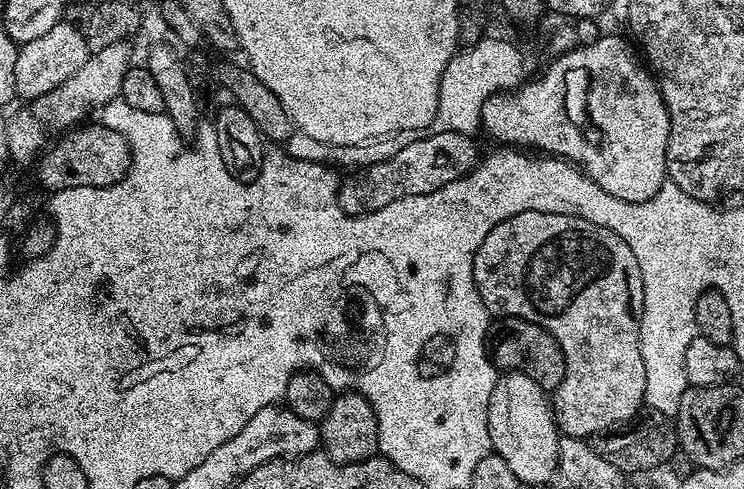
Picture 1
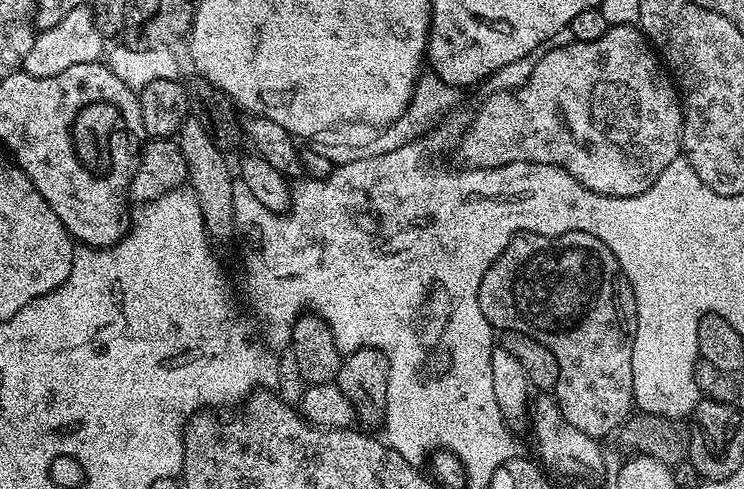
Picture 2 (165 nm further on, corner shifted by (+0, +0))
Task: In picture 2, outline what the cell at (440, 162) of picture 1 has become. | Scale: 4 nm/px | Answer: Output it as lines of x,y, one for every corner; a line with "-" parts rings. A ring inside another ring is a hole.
614,25
609,27
608,32
602,38
594,42
569,42
561,48
549,47
544,57
532,68
532,73
528,76
525,84
520,84
517,88
512,88
509,92
496,92
493,96
488,96
484,100
484,105
476,114
476,121
464,132
464,137
460,140
460,145
456,148
456,156
464,160
463,167
470,168
497,168
506,166
514,162
534,162
535,164
553,164
562,170
566,170
582,186
594,190
598,194
607,196
637,196
650,186
681,155
682,145
680,143
680,131
684,129
684,106
682,97
669,73
666,71
659,55
654,51
648,42
647,36
640,31
639,27
628,25

